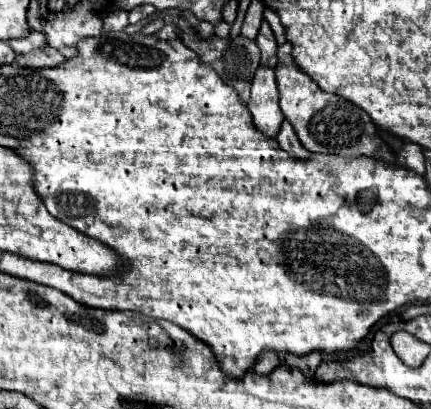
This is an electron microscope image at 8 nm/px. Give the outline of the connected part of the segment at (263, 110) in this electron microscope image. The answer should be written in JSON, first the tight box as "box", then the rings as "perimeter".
{"box":[248,68,284,138],"perimeter":[[[258,68],[252,80],[252,96],[248,102],[248,110],[254,118],[256,128],[268,136],[276,138],[280,126],[284,122],[284,114],[280,114],[278,106],[278,86],[272,68]]]}

